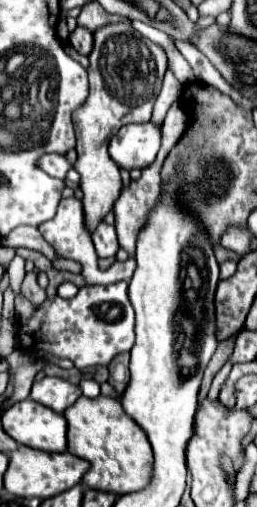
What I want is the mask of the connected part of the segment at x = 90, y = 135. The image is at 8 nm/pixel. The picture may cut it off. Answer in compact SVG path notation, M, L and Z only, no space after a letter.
M130 21L106 25L94 33L94 49L90 53L90 95L72 113L76 129L78 159L74 169L80 173L80 187L84 193L82 205L86 227L92 231L120 197L122 179L118 165L108 155L108 141L112 127L126 123L146 123L152 115L152 105L160 93L162 77L168 69L162 47L144 39Z

